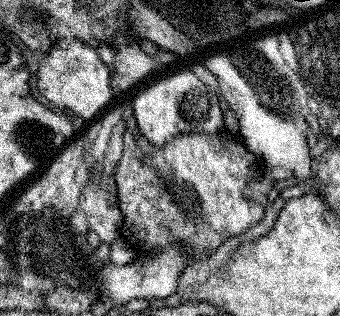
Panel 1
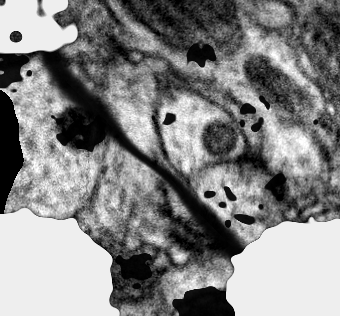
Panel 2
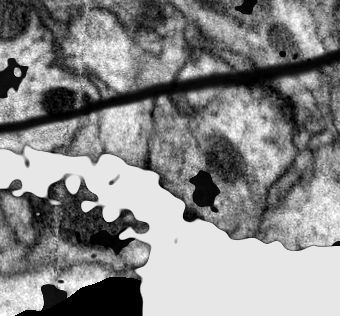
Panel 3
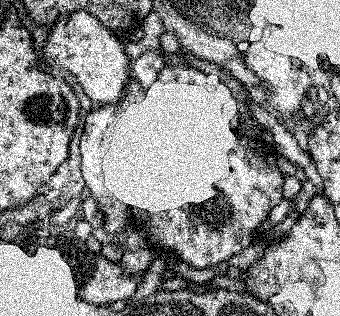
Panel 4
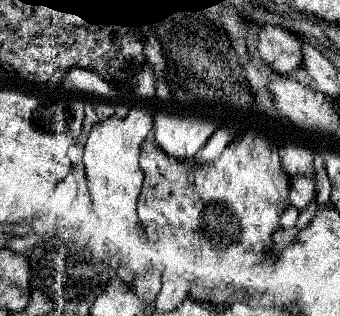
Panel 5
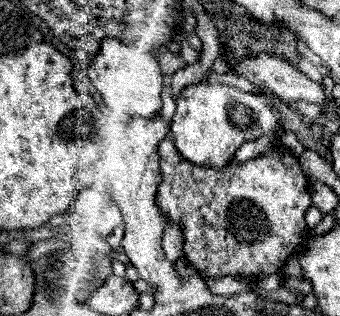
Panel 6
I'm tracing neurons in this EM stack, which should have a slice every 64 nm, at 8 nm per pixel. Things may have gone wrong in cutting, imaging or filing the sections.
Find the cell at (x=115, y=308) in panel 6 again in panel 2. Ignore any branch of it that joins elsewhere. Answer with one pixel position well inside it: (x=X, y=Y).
(x=180, y=285)

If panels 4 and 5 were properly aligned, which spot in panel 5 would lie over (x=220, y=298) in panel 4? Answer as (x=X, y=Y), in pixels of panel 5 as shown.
(x=240, y=314)

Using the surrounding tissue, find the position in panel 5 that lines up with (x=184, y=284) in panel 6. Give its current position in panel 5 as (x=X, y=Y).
(x=174, y=297)

